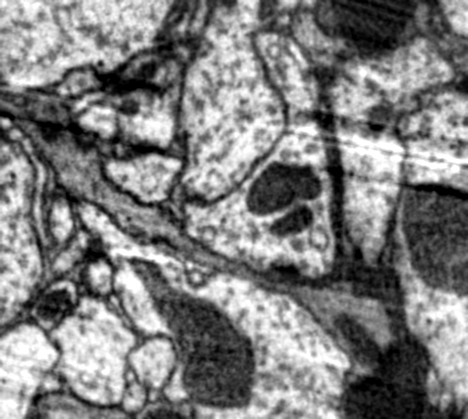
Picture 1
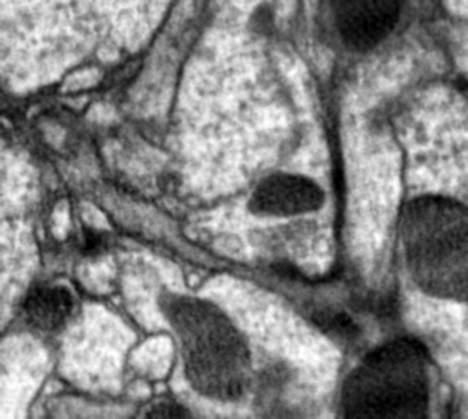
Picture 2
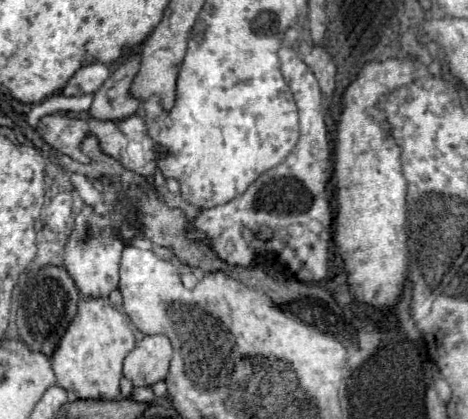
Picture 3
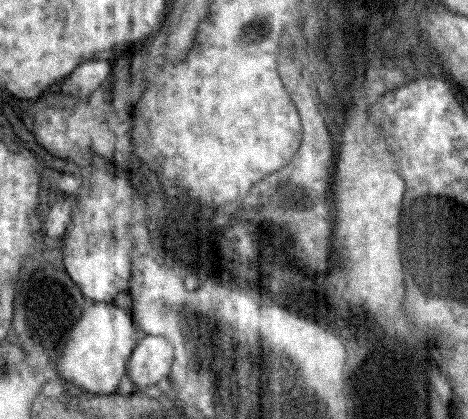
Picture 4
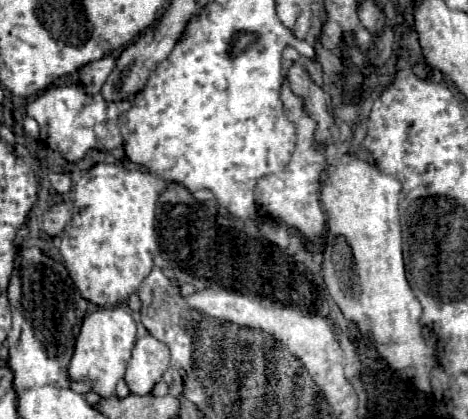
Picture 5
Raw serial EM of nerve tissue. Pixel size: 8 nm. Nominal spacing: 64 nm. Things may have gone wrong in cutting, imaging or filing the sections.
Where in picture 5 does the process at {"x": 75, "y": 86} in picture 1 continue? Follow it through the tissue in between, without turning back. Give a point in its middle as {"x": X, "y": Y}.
{"x": 94, "y": 75}

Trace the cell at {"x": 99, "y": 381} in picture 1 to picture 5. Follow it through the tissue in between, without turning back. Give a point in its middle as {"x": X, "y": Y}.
{"x": 105, "y": 346}

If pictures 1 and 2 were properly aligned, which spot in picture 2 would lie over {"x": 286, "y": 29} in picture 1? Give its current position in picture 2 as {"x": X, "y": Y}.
{"x": 285, "y": 32}

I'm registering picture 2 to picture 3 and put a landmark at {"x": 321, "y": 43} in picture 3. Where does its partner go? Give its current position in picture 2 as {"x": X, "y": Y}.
{"x": 316, "y": 41}

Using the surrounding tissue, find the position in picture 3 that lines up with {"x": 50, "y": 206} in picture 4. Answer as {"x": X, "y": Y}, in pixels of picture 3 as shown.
{"x": 51, "y": 199}

